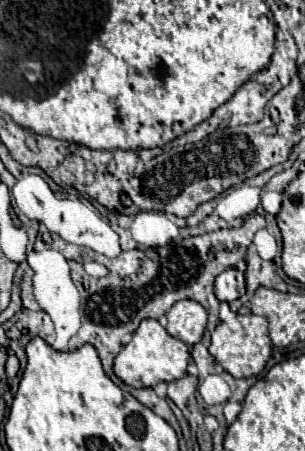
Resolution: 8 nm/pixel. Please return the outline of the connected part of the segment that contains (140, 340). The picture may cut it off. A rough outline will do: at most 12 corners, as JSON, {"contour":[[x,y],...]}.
{"contour":[[145,318],[113,372],[133,388],[185,376],[189,346]]}

